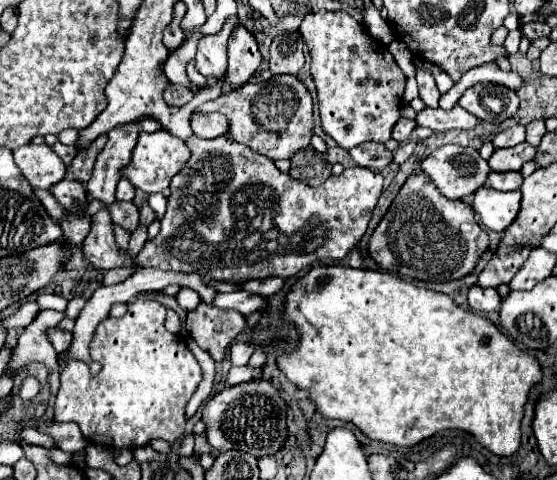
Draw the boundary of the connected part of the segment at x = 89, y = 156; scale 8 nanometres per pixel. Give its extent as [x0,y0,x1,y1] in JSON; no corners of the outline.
[68,148,98,184]

